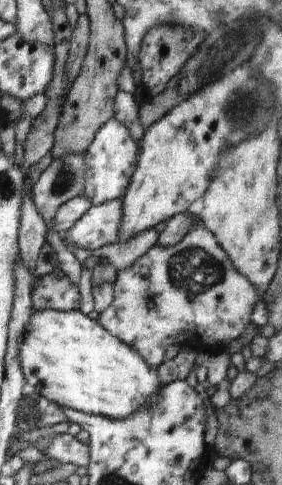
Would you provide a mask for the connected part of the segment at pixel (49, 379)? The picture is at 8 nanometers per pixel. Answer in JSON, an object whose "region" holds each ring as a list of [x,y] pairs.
{"region":[[[34,310],[26,324],[17,356],[25,380],[35,389],[35,396],[43,395],[61,408],[85,414],[124,419],[149,404],[163,386],[157,371],[145,362],[141,354],[80,310]]]}

